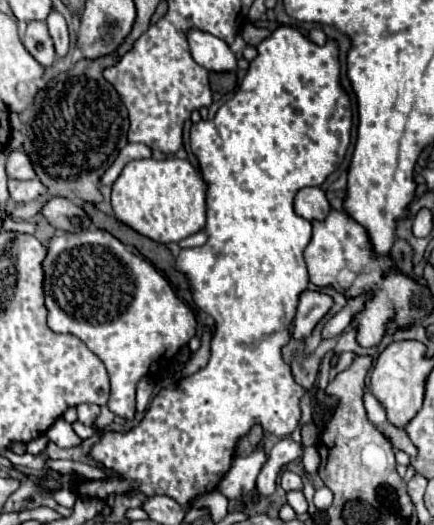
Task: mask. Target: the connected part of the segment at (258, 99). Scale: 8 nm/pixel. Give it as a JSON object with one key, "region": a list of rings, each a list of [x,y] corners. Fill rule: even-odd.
{"region":[[[281,26],[277,28],[269,38],[265,38],[259,46],[257,46],[257,58],[251,62],[247,76],[243,78],[239,90],[235,92],[235,96],[225,102],[219,112],[215,114],[213,120],[201,120],[199,124],[193,124],[191,128],[191,150],[199,160],[199,168],[207,186],[207,224],[205,230],[209,234],[209,240],[199,246],[199,248],[183,248],[177,256],[177,268],[187,274],[191,290],[193,290],[193,300],[195,304],[207,312],[209,316],[213,316],[215,320],[215,334],[211,338],[211,356],[207,366],[203,366],[201,370],[197,370],[191,376],[185,376],[173,384],[169,384],[167,388],[163,388],[149,404],[143,420],[133,426],[127,432],[113,432],[113,430],[99,430],[99,440],[89,448],[89,458],[93,458],[95,462],[99,462],[105,470],[109,470],[113,474],[99,478],[99,480],[79,480],[75,482],[73,490],[79,498],[97,498],[97,500],[107,500],[115,494],[131,494],[131,492],[143,492],[147,498],[151,496],[169,496],[173,500],[177,500],[183,508],[189,508],[191,502],[197,496],[209,494],[217,488],[217,484],[221,482],[221,478],[231,470],[233,466],[233,458],[235,458],[235,448],[239,444],[239,440],[251,432],[251,428],[255,424],[259,424],[265,432],[275,434],[279,438],[289,436],[297,426],[299,426],[299,418],[301,418],[301,410],[299,410],[299,400],[303,394],[303,388],[297,386],[293,382],[291,376],[291,368],[289,364],[283,360],[281,356],[281,348],[289,342],[289,326],[291,320],[295,316],[295,308],[297,308],[297,300],[299,294],[309,286],[309,274],[307,274],[307,266],[303,262],[303,250],[311,240],[311,222],[307,222],[305,218],[297,216],[293,210],[293,198],[301,188],[319,188],[325,178],[335,172],[339,168],[339,164],[343,162],[343,156],[349,148],[349,132],[351,132],[351,102],[347,92],[343,92],[341,84],[339,84],[339,76],[341,76],[341,64],[339,64],[339,44],[335,38],[327,38],[327,42],[323,46],[313,44],[307,36],[303,36],[299,30],[291,28],[291,26]]]}

